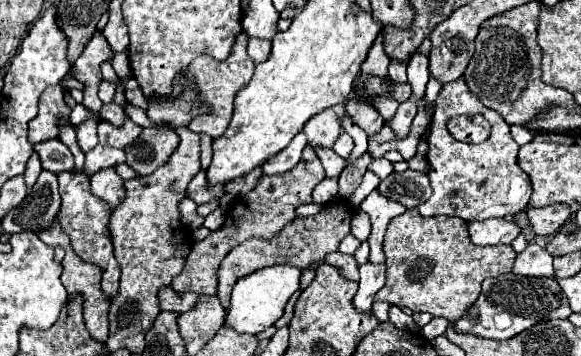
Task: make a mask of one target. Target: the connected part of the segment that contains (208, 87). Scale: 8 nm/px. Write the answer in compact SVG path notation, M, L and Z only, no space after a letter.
M241 29L235 37L235 43L231 47L231 55L225 59L225 61L217 61L213 59L211 55L199 55L185 71L185 75L181 75L179 79L175 79L173 83L173 95L175 97L181 97L183 91L187 87L193 87L197 93L195 93L195 99L199 99L201 105L209 105L209 113L201 113L201 115L195 115L193 117L193 131L195 133L207 133L211 135L213 139L223 135L229 121L231 121L231 115L233 115L233 99L237 95L239 89L243 89L251 77L253 77L253 71L255 71L255 63L249 59L247 55L247 39L249 35Z

